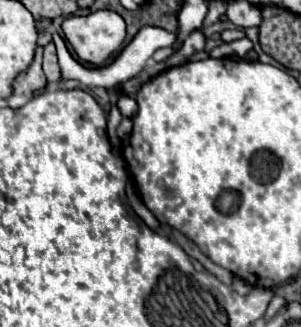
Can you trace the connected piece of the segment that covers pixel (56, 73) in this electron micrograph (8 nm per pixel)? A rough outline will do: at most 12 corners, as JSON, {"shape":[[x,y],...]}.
{"shape":[[44,48],[44,74],[48,84],[60,80],[56,48]]}

